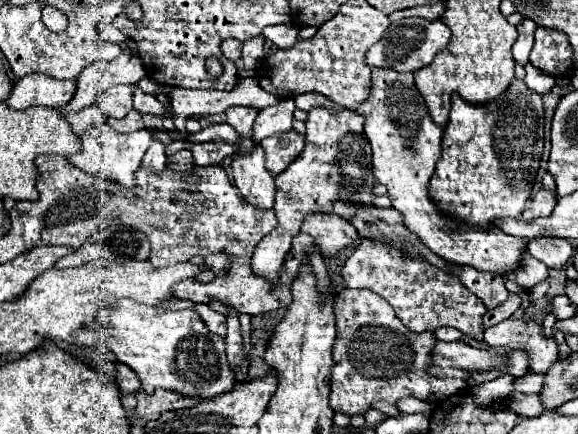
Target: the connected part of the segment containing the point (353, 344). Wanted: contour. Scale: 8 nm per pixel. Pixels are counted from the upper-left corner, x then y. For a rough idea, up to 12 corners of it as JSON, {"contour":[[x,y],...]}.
{"contour":[[372,290],[334,298],[334,412],[406,396],[446,400],[434,332],[412,332]]}

